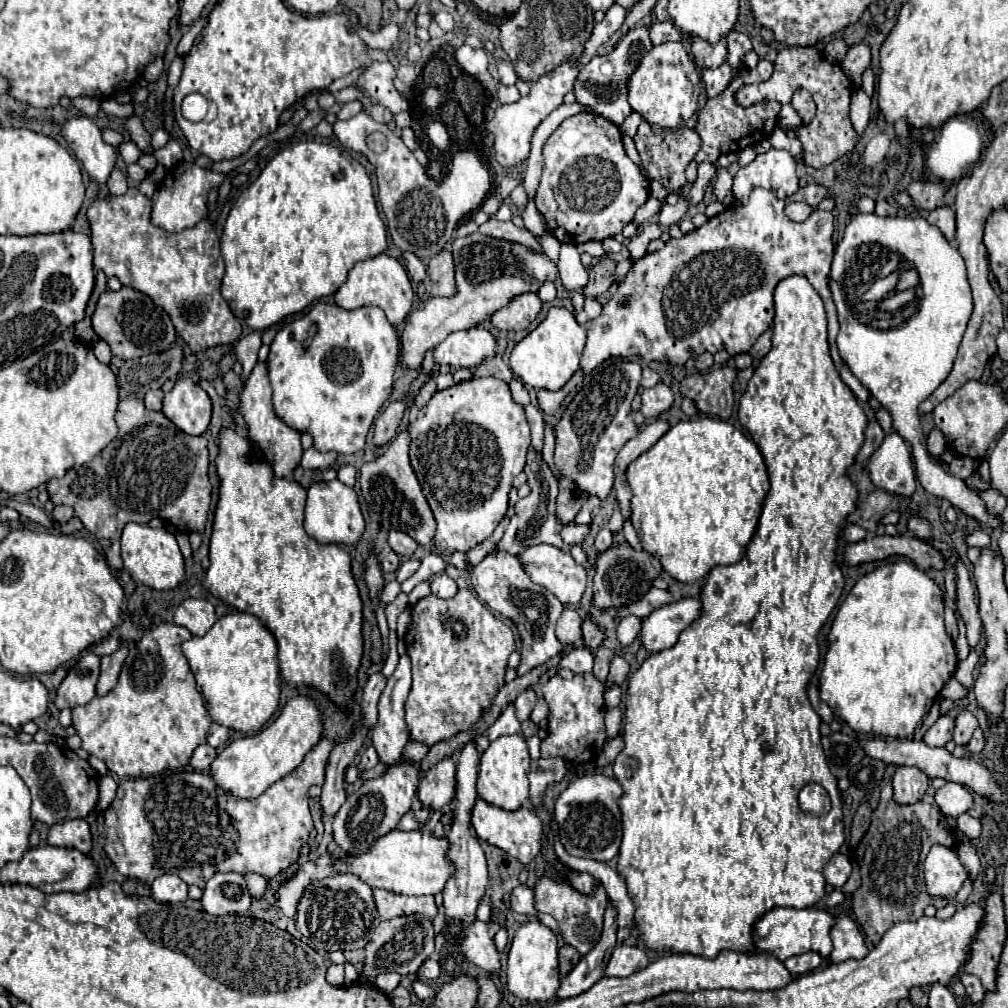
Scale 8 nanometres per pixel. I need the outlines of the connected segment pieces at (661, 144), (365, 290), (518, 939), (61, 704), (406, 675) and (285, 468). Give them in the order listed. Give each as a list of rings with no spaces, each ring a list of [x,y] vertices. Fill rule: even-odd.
[[[641,122],[637,136],[633,140],[635,140],[637,152],[641,156],[641,162],[643,162],[643,166],[647,168],[647,172],[653,180],[661,182],[667,190],[679,190],[687,184],[685,168],[701,148],[701,138],[695,130],[681,128],[681,130],[675,130],[675,132],[659,132],[659,130],[653,130],[647,122]]]
[[[379,254],[375,258],[369,260],[361,260],[355,264],[355,268],[349,272],[347,282],[335,292],[335,304],[345,308],[345,310],[357,310],[363,306],[379,306],[387,320],[397,326],[405,320],[407,312],[411,310],[413,304],[413,284],[405,272],[405,268],[401,266],[399,260],[387,256],[387,254]]]
[[[531,920],[517,928],[507,958],[507,988],[521,1000],[547,1002],[555,996],[559,986],[557,966],[557,936],[539,920]]]
[[[89,650],[63,678],[61,686],[57,688],[55,706],[63,710],[89,704],[95,698],[97,678],[99,678],[99,656],[93,650]]]
[[[401,654],[393,676],[387,680],[387,686],[381,692],[379,706],[377,706],[379,708],[379,720],[373,728],[373,738],[371,738],[373,746],[379,754],[379,762],[383,762],[383,764],[397,762],[397,758],[401,758],[405,744],[409,742],[409,730],[405,724],[405,702],[407,702],[409,690],[411,690],[411,662],[409,662],[407,654]]]
[[[257,362],[251,378],[247,378],[245,388],[241,392],[241,414],[245,416],[247,428],[249,428],[249,438],[253,440],[253,444],[269,458],[273,460],[273,468],[277,476],[283,478],[291,478],[293,470],[299,466],[301,456],[303,456],[303,448],[301,448],[301,432],[297,432],[295,428],[287,426],[275,412],[273,412],[273,390],[271,390],[271,382],[269,382],[269,364],[267,362]]]

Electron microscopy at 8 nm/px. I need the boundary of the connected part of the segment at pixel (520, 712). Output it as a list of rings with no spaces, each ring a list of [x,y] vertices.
[[[527,688],[525,692],[521,692],[517,698],[515,698],[515,712],[517,712],[517,718],[523,722],[523,720],[527,720],[529,718],[529,714],[531,714],[531,710],[533,710],[533,706],[535,706],[535,692],[531,690],[531,688]]]

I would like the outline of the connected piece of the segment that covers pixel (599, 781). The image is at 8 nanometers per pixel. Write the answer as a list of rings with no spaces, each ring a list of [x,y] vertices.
[[[581,774],[571,780],[567,790],[557,798],[555,804],[555,818],[561,832],[561,842],[571,856],[607,862],[619,854],[623,832],[617,800],[621,796],[623,788],[619,786],[619,782],[603,774]]]

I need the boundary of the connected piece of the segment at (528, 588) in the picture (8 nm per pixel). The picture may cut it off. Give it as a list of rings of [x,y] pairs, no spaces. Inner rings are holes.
[[[489,554],[471,570],[471,580],[479,600],[487,602],[487,606],[497,614],[509,618],[519,630],[521,664],[517,666],[517,676],[529,674],[533,668],[545,664],[563,650],[563,644],[555,636],[555,624],[563,612],[563,606],[553,594],[549,594],[549,590],[531,582],[517,558],[513,558],[511,554]]]

